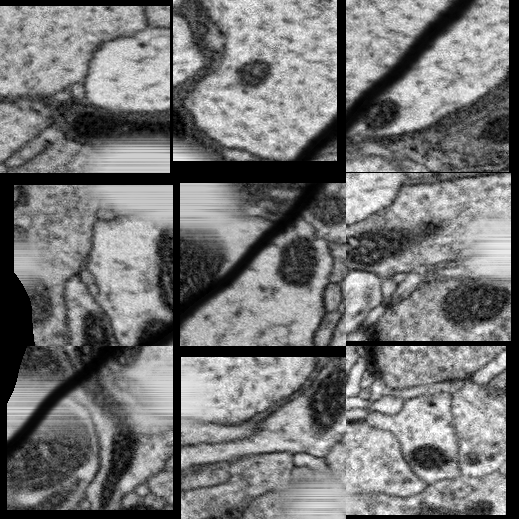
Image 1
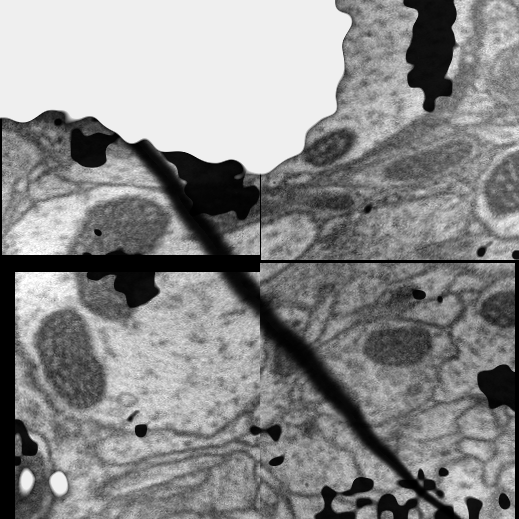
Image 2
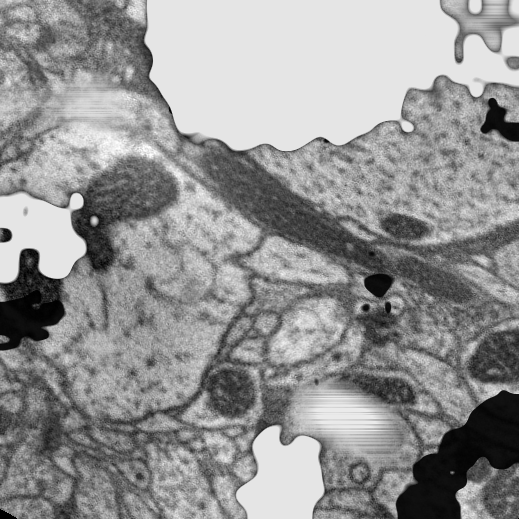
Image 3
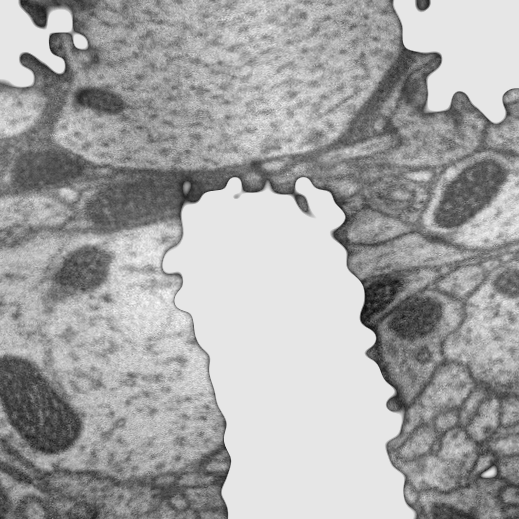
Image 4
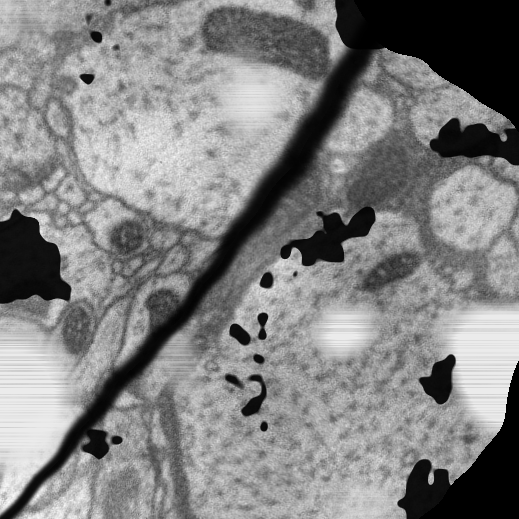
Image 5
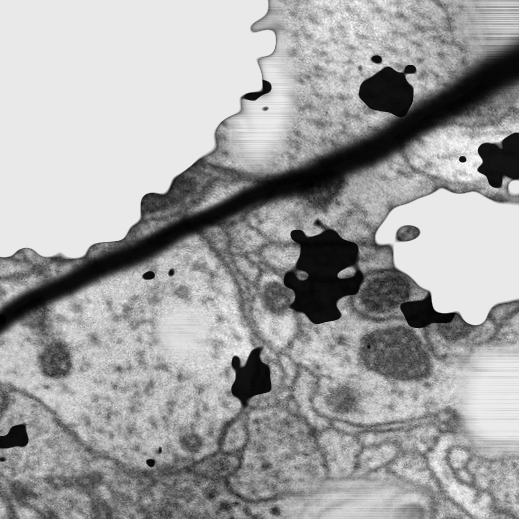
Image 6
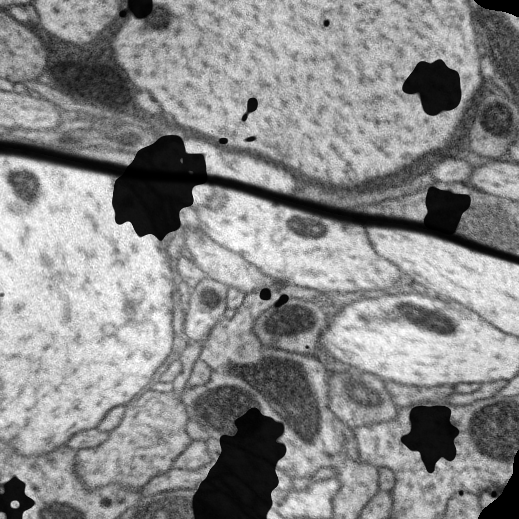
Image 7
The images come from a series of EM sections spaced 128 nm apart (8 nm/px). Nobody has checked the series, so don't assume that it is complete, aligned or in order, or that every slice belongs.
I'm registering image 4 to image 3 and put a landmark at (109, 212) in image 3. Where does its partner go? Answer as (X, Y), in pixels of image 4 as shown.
(66, 299)

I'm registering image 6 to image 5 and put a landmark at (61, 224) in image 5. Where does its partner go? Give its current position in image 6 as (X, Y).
(311, 381)

